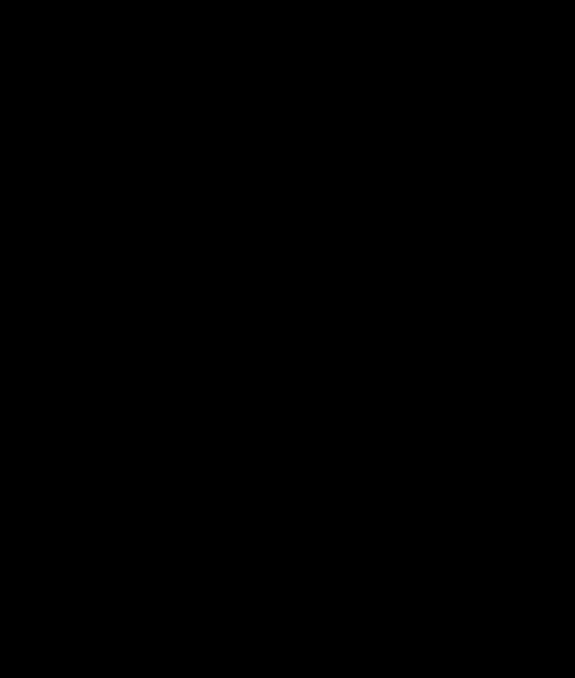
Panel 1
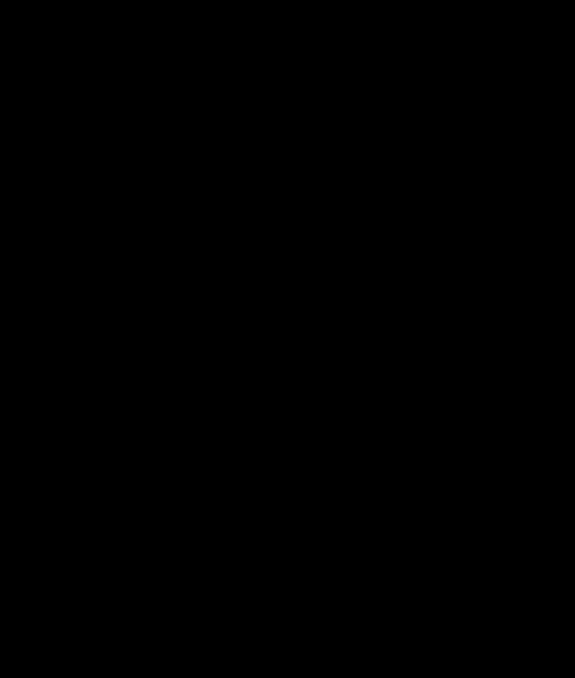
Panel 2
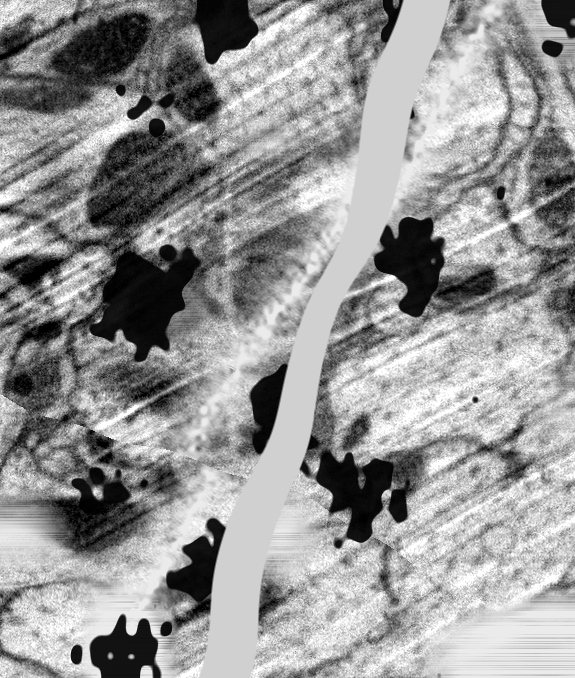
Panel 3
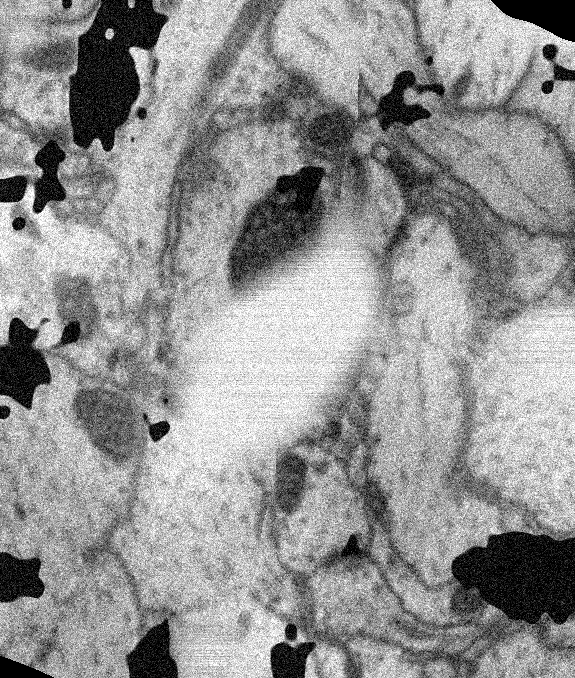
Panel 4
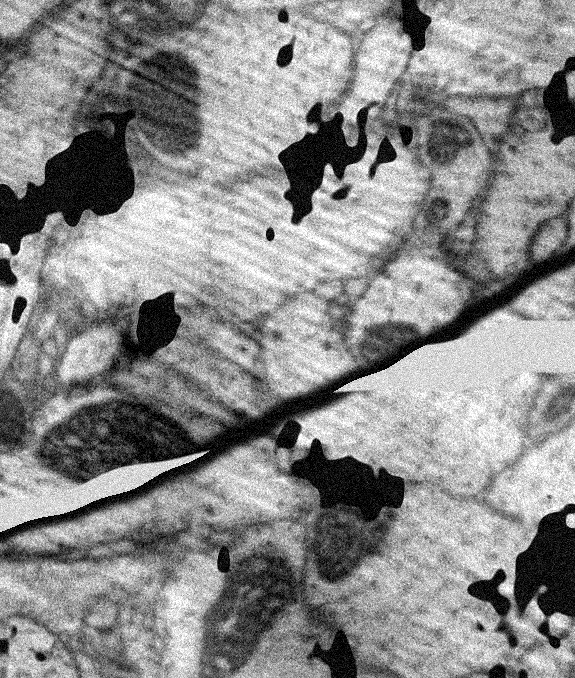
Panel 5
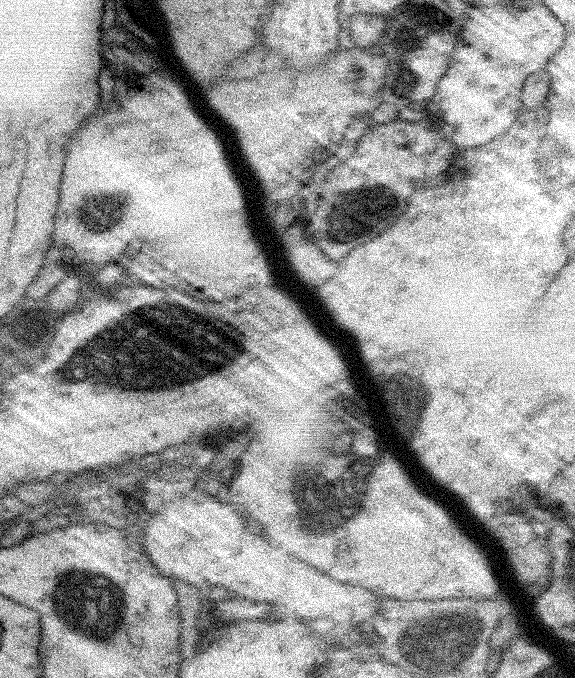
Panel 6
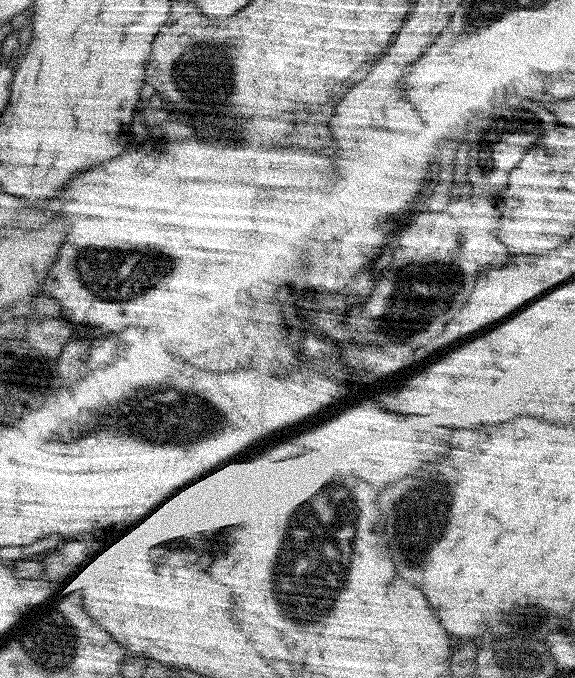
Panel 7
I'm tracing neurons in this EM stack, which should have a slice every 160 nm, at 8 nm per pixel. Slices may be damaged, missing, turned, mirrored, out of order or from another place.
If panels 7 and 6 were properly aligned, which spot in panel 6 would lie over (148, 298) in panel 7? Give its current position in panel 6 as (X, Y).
(139, 228)

